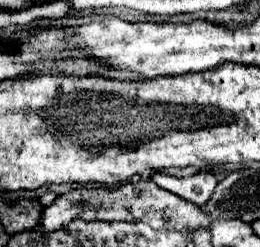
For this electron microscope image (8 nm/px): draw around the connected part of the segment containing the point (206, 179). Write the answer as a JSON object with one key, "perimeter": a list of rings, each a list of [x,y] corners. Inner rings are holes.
{"perimeter":[[[202,171],[190,177],[172,177],[172,175],[164,175],[164,173],[154,173],[150,175],[150,179],[160,185],[162,189],[168,189],[180,197],[184,197],[186,201],[194,201],[196,205],[205,205],[206,199],[212,195],[218,179],[214,173]]]}

